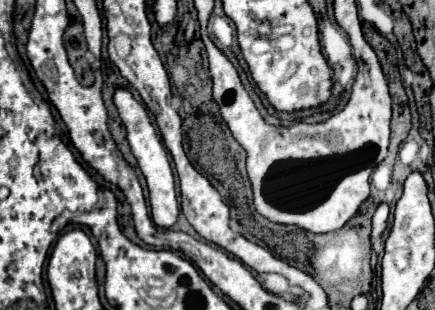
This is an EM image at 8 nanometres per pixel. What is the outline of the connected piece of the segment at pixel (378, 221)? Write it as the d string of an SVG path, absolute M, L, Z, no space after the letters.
M378 204L378 206L376 206L376 212L374 212L374 216L372 216L371 237L374 240L378 240L380 234L384 232L386 220L388 220L388 204Z

